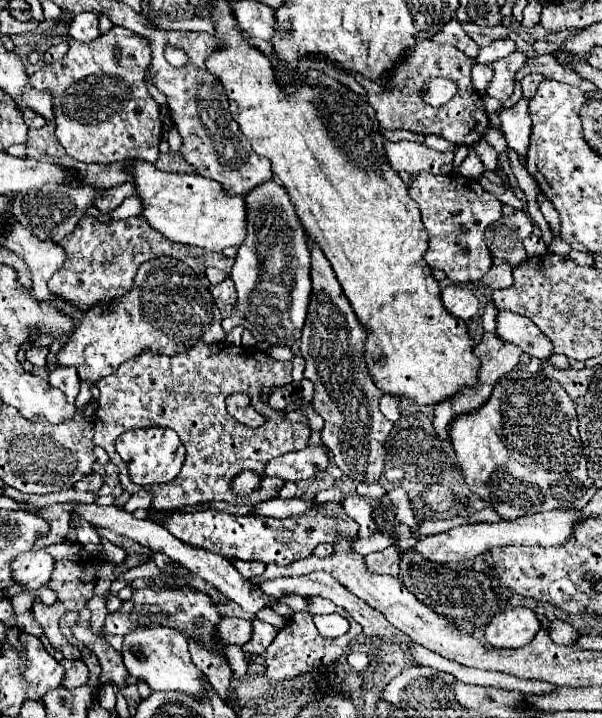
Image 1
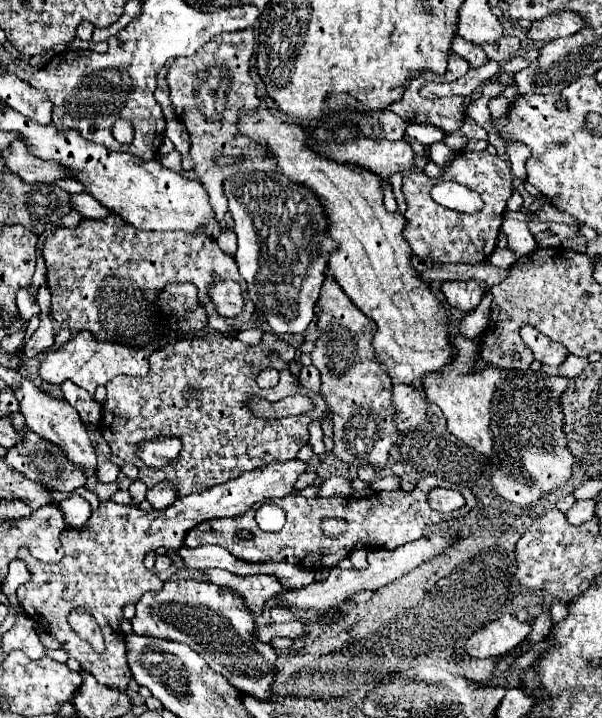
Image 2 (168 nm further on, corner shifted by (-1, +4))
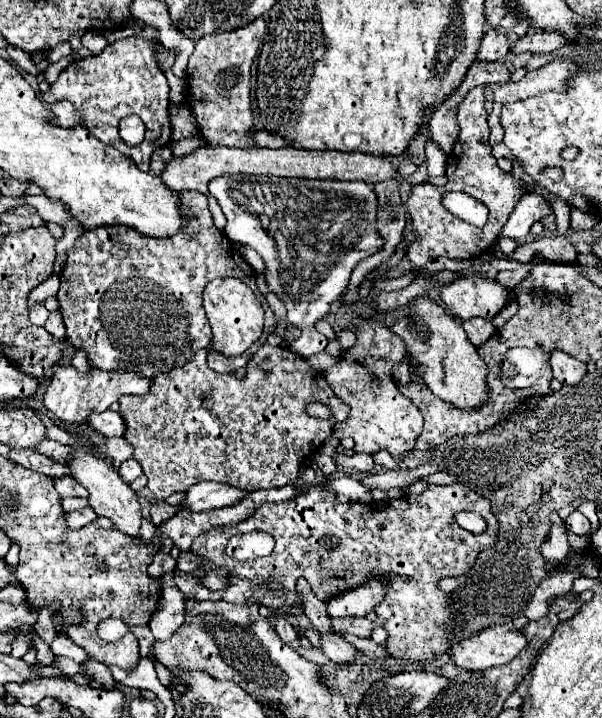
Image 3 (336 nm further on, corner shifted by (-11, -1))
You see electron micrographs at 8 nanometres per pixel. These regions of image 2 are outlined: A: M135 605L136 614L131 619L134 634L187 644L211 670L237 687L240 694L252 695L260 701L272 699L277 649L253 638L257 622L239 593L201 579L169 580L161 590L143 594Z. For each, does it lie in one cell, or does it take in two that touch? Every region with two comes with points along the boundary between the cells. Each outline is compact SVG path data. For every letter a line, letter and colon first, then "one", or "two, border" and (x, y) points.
A: one

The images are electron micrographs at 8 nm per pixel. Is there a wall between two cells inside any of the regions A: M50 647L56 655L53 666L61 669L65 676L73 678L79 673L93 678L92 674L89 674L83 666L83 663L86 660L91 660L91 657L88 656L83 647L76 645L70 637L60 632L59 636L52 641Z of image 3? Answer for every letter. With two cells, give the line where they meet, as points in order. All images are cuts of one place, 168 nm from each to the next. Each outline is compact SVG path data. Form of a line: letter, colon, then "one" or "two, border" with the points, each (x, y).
A: two, border (56, 656), (66, 656), (82, 664)

